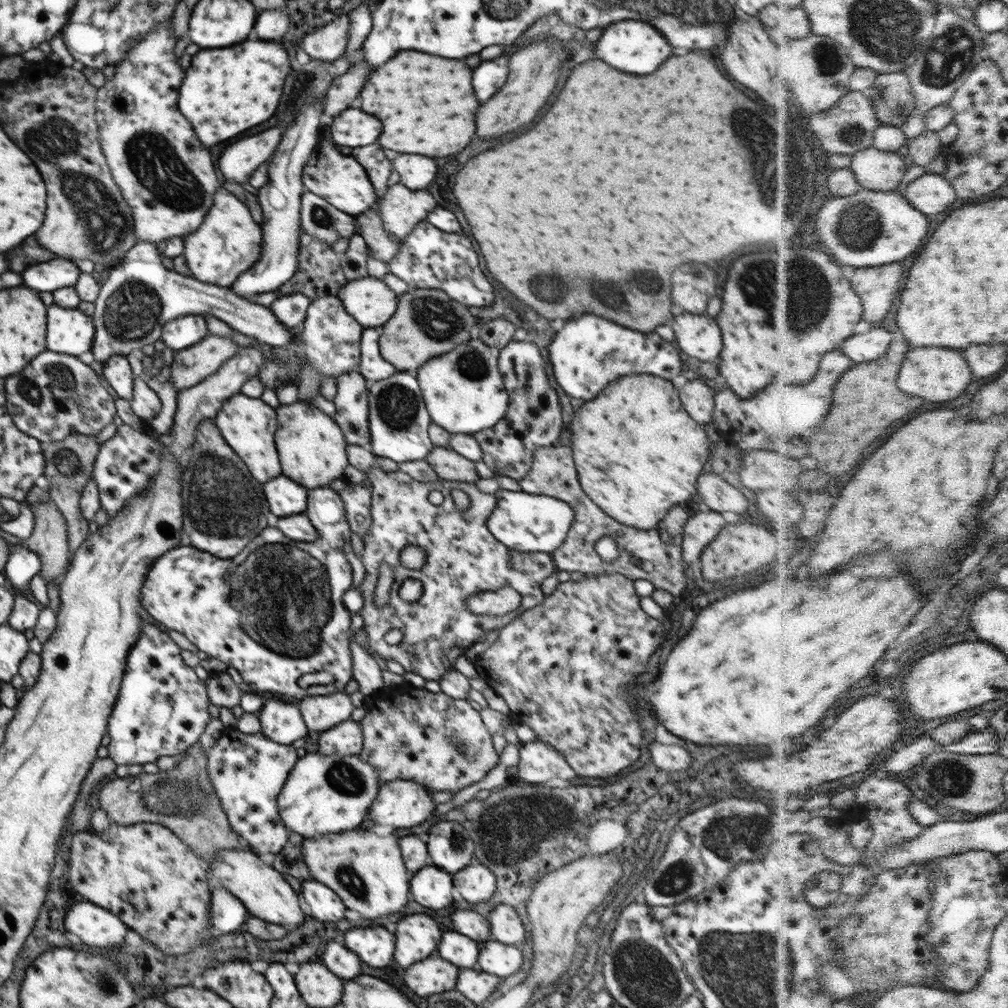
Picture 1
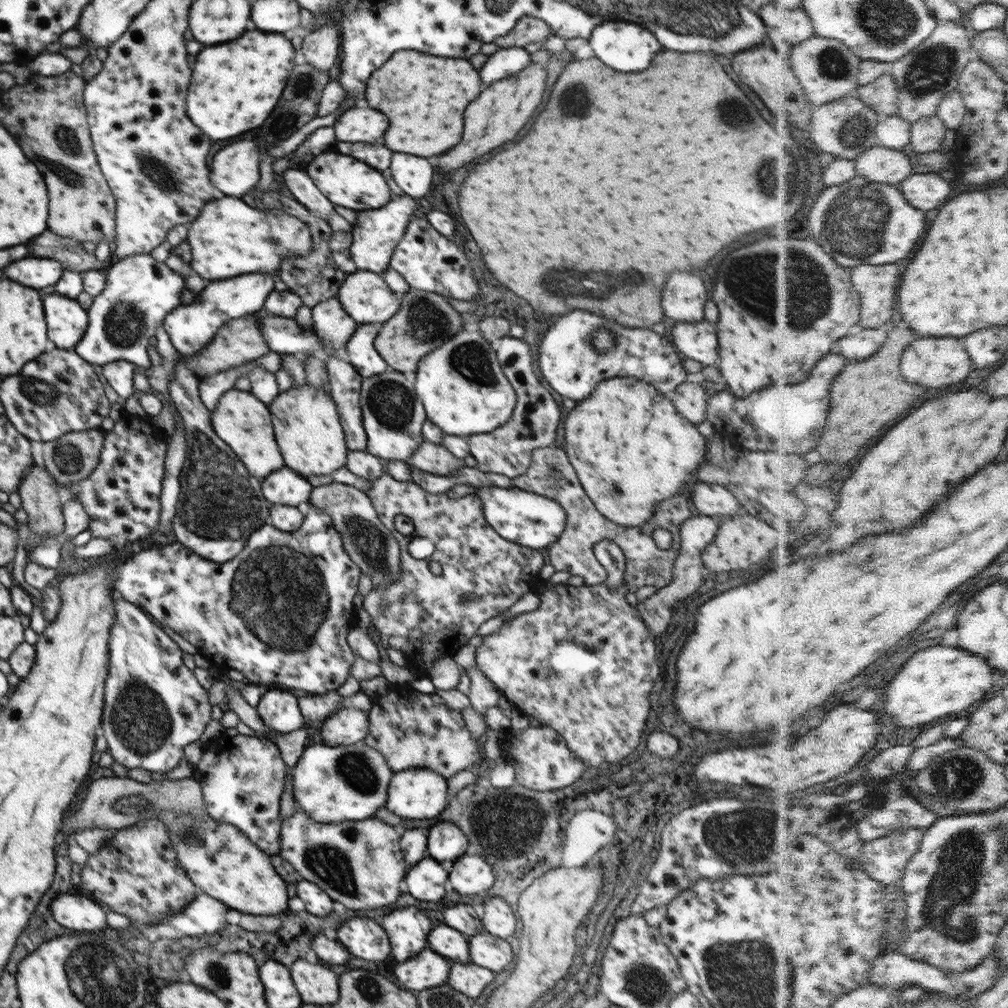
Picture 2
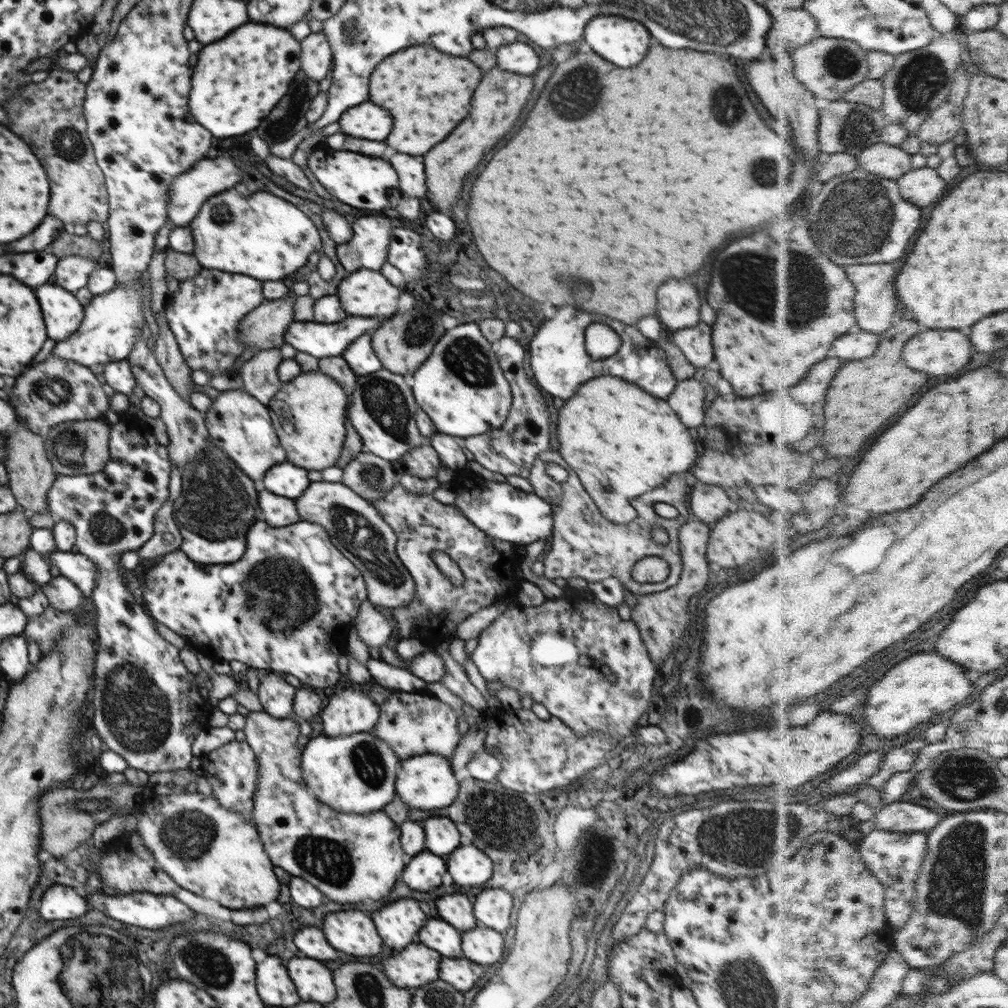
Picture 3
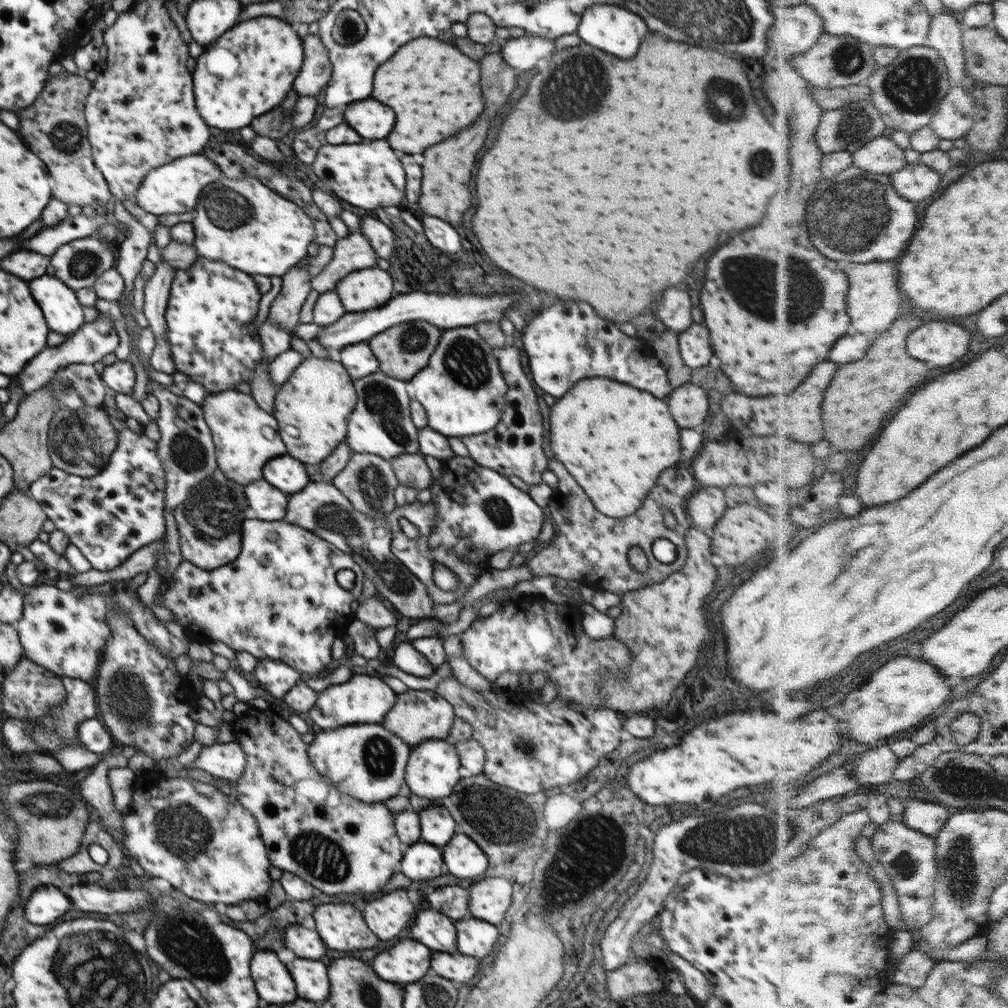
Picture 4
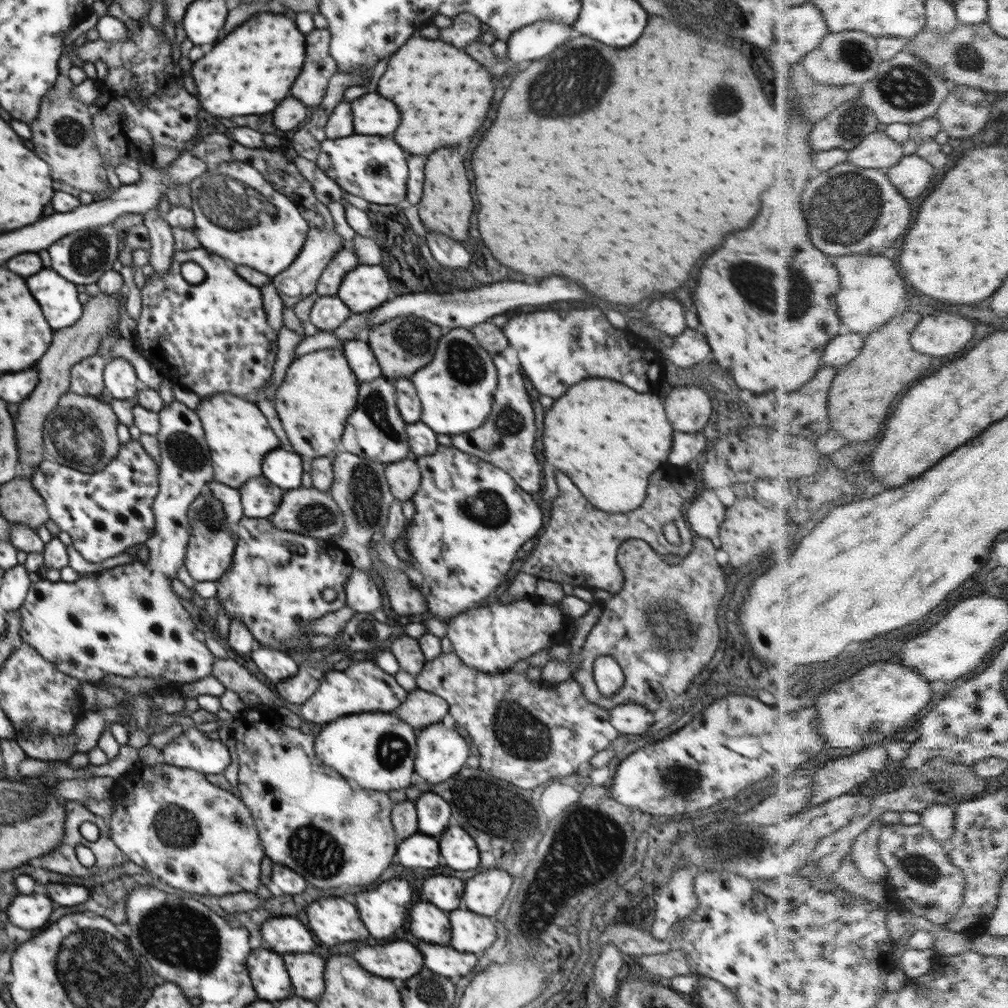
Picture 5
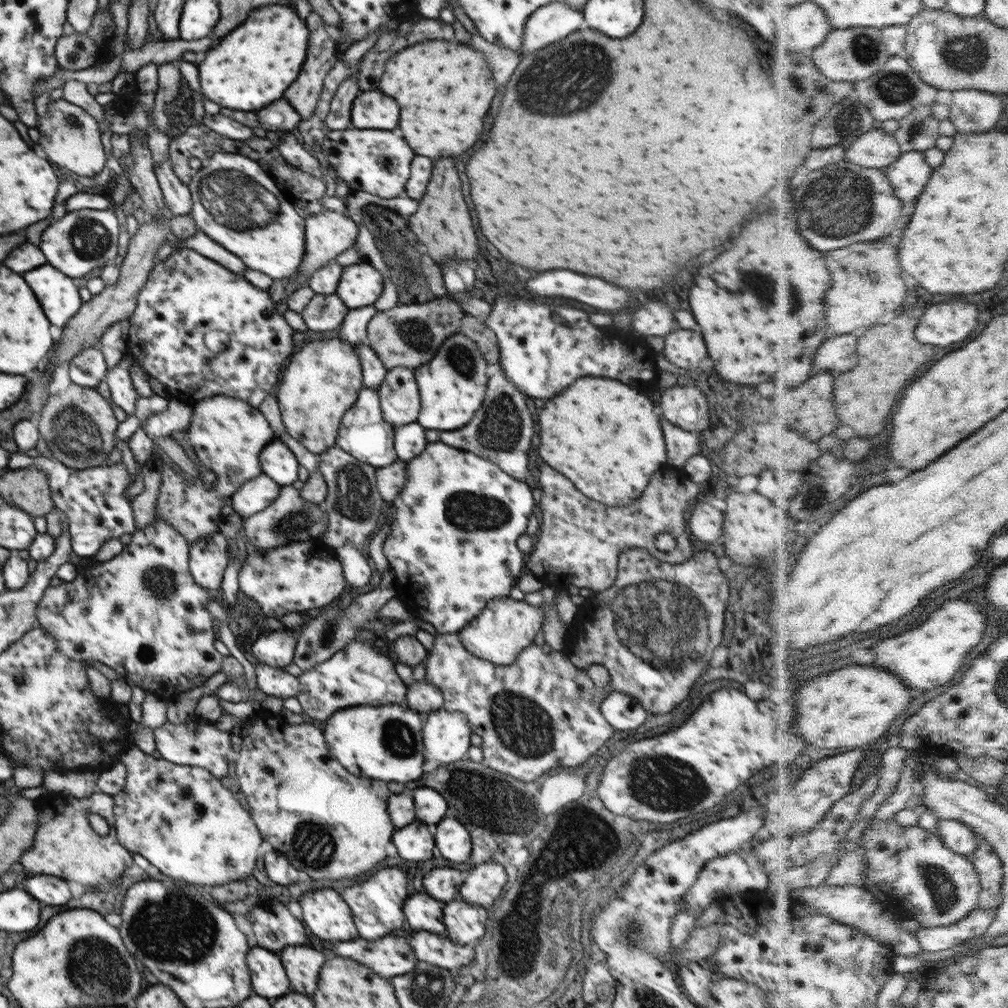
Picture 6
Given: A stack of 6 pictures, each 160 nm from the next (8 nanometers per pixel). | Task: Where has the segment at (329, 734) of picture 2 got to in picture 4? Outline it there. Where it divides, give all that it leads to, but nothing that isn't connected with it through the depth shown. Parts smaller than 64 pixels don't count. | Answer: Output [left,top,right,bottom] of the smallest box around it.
[309,670,396,731]

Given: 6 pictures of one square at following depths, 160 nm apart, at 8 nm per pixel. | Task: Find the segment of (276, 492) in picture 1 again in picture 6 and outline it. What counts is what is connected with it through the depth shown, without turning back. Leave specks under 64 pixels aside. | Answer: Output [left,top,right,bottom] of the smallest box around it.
[259,438,298,487]

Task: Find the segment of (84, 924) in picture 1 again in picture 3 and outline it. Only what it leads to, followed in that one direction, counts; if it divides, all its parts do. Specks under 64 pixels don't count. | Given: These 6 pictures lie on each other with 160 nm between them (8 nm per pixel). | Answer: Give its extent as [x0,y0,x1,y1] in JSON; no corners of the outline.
[40,884,88,920]

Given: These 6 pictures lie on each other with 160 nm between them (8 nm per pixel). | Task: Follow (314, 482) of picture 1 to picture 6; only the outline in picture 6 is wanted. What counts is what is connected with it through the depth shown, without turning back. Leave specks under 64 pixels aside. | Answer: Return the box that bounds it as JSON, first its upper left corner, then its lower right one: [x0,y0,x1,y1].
[277,338,364,456]

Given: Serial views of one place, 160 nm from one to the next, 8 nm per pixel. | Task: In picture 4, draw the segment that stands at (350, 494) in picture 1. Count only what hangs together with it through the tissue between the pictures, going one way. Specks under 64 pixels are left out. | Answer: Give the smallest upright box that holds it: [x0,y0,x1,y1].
[284,480,534,624]

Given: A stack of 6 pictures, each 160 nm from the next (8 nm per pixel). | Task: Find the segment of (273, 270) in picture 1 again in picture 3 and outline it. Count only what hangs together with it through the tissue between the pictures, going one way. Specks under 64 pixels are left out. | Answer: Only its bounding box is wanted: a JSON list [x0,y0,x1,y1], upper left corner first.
[165,267,263,376]

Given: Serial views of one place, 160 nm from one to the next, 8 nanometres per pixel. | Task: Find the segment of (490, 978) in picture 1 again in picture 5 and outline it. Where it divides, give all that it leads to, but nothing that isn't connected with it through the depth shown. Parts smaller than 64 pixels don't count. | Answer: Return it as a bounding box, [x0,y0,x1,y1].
[420,942,476,980]

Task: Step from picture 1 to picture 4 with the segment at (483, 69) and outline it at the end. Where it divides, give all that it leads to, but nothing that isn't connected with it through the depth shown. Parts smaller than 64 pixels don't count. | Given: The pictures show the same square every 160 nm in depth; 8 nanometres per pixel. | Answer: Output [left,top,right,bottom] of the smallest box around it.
[502,36,556,72]

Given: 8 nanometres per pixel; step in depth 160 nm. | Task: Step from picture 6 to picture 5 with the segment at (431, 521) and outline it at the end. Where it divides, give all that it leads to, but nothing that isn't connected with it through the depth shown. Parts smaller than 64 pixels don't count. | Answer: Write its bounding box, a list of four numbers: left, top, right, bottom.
[404,445,544,625]

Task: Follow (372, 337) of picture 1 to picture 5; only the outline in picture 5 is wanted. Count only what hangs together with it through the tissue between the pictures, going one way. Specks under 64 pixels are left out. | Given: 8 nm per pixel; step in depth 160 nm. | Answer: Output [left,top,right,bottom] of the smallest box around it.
[343,339,383,383]

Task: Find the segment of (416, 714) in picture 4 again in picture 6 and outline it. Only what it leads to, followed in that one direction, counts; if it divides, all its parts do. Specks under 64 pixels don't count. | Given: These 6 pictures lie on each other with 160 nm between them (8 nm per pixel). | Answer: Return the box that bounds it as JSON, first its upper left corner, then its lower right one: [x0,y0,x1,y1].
[404,679,444,716]

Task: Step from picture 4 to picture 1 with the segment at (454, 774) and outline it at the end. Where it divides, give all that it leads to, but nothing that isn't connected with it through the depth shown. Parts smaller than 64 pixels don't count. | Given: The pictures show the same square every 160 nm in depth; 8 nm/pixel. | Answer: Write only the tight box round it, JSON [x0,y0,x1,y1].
[369,780,433,828]

